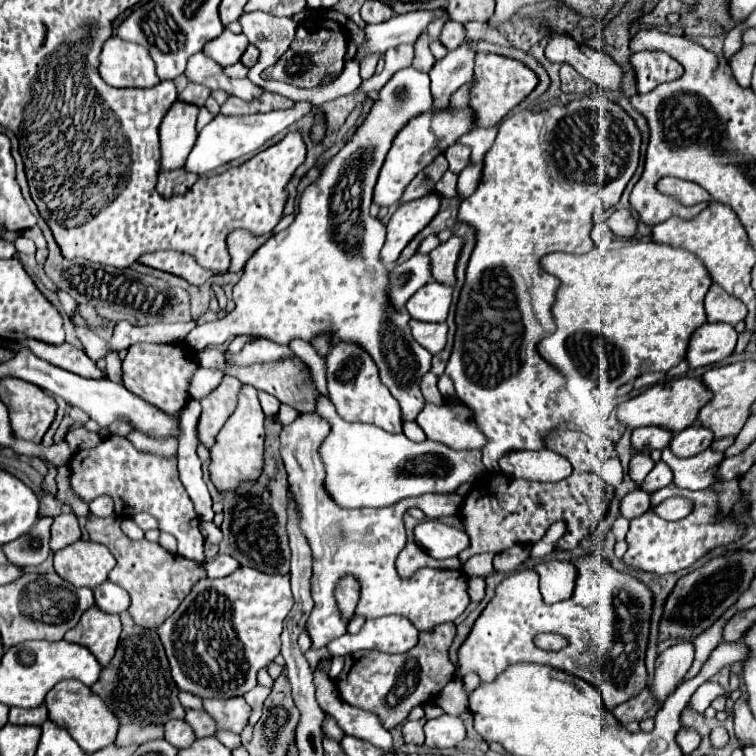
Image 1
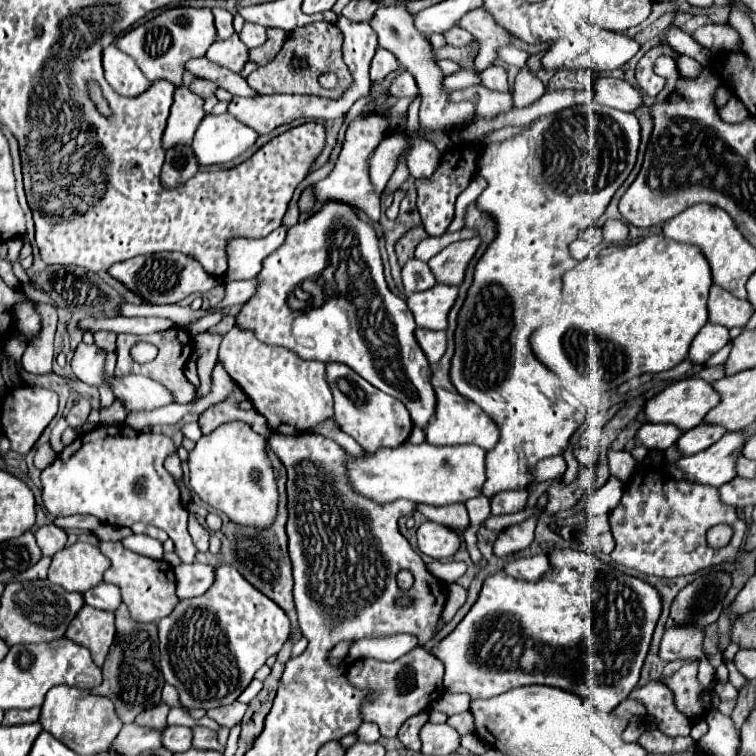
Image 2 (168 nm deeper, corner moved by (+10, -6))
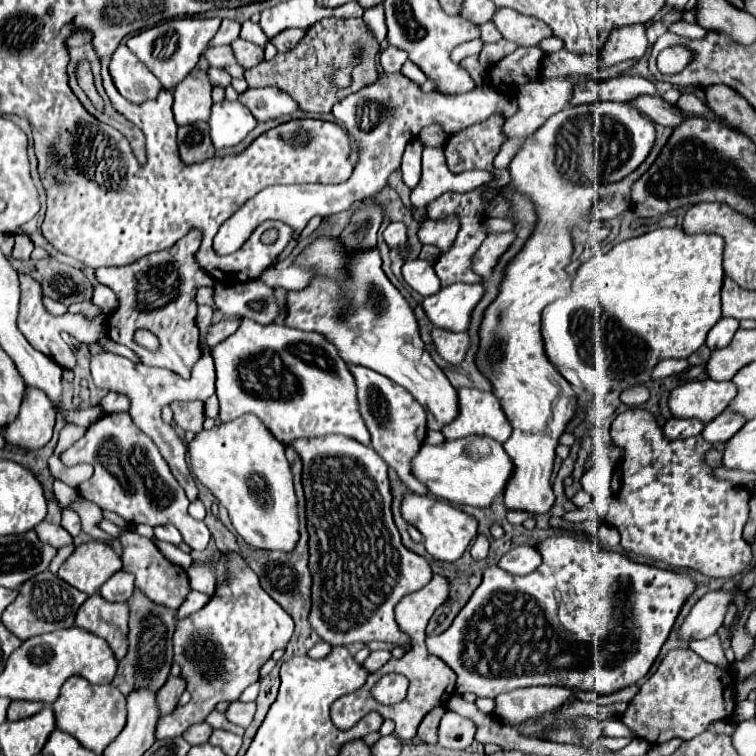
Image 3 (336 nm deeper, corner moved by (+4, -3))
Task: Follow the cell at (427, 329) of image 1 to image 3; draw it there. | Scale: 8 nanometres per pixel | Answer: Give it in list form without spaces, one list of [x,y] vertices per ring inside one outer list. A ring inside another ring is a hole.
[[[442,328],[432,330],[432,340],[436,346],[436,352],[448,362],[448,364],[460,364],[464,360],[466,348],[468,348],[468,334],[466,332],[450,332]]]

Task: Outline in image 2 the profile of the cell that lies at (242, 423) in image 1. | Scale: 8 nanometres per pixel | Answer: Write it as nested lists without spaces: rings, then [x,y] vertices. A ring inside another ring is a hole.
[[[242,421],[224,423],[208,435],[202,435],[196,447],[188,455],[190,469],[190,489],[210,507],[228,515],[230,521],[238,525],[250,525],[256,529],[270,529],[278,515],[278,485],[272,463],[266,453],[266,437],[258,435],[250,429],[250,425]]]

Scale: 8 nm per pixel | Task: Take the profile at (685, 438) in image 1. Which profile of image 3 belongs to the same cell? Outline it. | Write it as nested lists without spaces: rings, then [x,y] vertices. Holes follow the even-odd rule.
[[[724,410],[720,416],[716,416],[712,422],[708,422],[702,430],[702,438],[710,444],[722,444],[730,440],[742,426],[744,418],[732,410]]]

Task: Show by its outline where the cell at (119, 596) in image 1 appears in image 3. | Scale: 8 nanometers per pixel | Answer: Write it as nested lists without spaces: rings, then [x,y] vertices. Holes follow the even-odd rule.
[[[116,572],[100,588],[100,596],[108,602],[126,602],[134,592],[134,576],[128,572]]]

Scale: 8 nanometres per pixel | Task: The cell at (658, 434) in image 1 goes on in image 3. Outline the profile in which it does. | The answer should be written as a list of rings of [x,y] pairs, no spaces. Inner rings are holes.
[[[670,418],[664,424],[664,436],[670,440],[676,438],[690,438],[690,436],[698,436],[702,432],[704,424],[698,420],[682,420],[682,418]]]

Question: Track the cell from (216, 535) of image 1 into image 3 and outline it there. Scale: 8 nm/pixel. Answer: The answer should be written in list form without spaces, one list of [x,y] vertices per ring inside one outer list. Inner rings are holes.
[[[226,552],[226,556],[230,556],[230,584],[216,586],[202,610],[176,624],[174,662],[182,670],[192,700],[186,706],[178,706],[170,716],[158,718],[156,740],[180,736],[188,726],[204,722],[218,702],[238,700],[258,680],[262,664],[274,650],[284,648],[294,632],[294,620],[262,590],[246,560],[238,552]]]

